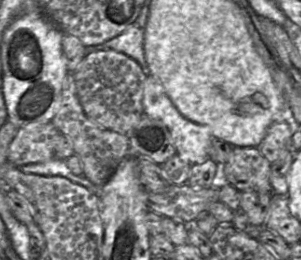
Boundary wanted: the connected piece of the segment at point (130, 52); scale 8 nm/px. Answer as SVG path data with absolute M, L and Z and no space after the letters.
M135 24L128 26L118 36L98 45L86 46L86 55L94 51L115 50L134 59L143 70L147 71L144 56L144 30Z

